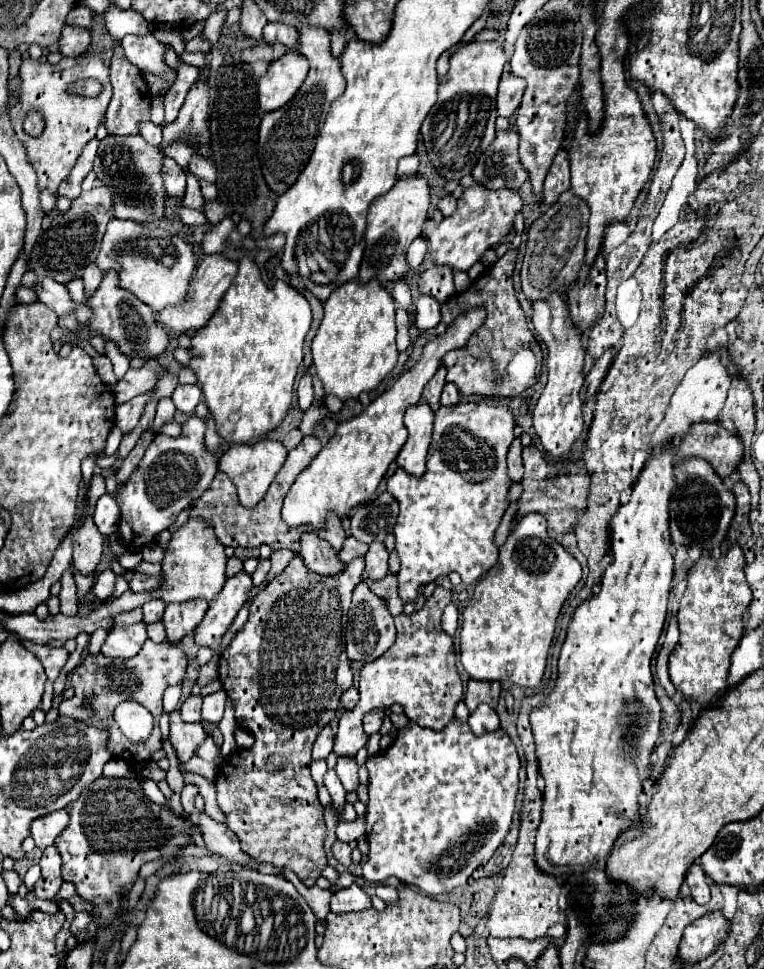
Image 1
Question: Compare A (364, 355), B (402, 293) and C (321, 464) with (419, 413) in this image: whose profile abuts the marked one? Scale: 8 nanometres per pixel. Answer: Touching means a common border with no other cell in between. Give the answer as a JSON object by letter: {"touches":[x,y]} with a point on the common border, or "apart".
{"A":"apart","B":"apart","C":{"touches":[405,427]}}

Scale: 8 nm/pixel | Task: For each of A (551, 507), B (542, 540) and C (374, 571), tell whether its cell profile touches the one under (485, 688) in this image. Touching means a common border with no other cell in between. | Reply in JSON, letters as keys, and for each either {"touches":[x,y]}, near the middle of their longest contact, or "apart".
{"A":"apart","B":{"touches":[486,681]},"C":"apart"}

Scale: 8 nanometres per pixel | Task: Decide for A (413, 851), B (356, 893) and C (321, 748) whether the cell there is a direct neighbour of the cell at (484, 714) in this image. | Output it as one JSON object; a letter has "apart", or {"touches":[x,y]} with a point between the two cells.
{"A":{"touches":[482,733]},"B":"apart","C":"apart"}

